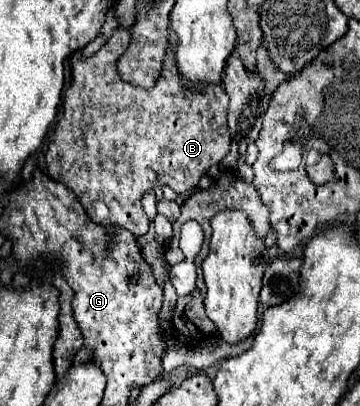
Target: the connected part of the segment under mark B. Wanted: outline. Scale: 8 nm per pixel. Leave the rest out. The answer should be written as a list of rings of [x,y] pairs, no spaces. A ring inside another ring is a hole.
[[[117,28],[107,44],[93,54],[91,58],[81,58],[77,52],[73,56],[73,84],[65,94],[63,114],[55,126],[53,136],[47,144],[47,172],[55,182],[63,182],[69,186],[77,200],[87,210],[89,218],[103,226],[121,226],[133,232],[135,236],[143,236],[149,228],[149,218],[141,208],[141,196],[149,192],[153,186],[171,186],[175,192],[189,192],[197,186],[201,176],[211,168],[217,166],[231,148],[229,126],[227,126],[227,104],[229,96],[225,94],[221,84],[215,86],[199,86],[185,90],[181,78],[177,76],[177,68],[173,62],[173,44],[175,34],[169,32],[169,50],[165,56],[165,64],[155,88],[141,90],[127,82],[121,82],[117,74],[117,56],[125,52],[129,46],[131,34],[123,28]],[[103,204],[105,210],[97,210]]]

